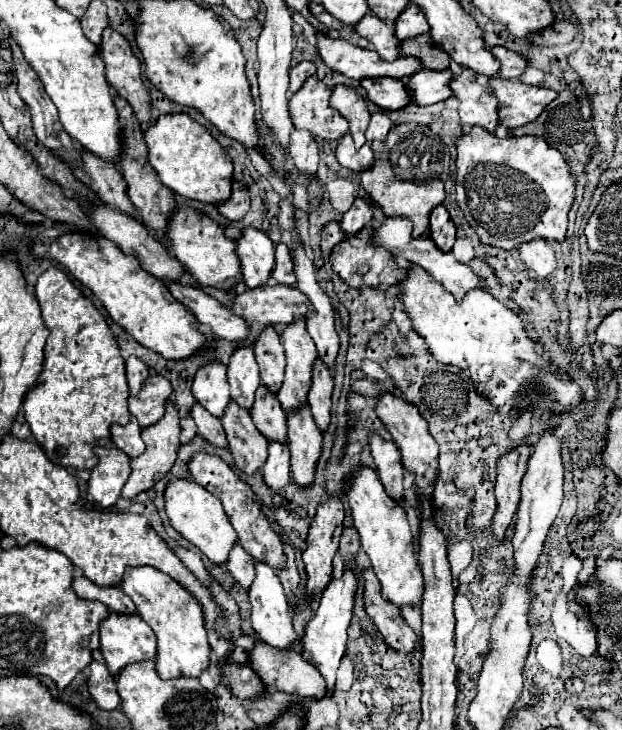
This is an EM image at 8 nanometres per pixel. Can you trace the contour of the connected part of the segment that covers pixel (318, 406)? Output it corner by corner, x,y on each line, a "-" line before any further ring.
317,359
313,367
313,383
309,391
309,407
311,407
315,425
319,427
321,433
327,431
331,421
331,391
333,391
331,371
329,367
325,367
325,363

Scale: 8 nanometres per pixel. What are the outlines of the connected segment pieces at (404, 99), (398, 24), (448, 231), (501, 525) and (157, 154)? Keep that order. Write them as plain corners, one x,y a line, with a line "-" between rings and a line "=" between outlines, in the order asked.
391,77
363,79
361,87
367,91
369,99
385,111
397,111
411,103
409,89
405,89
405,83
391,79
=
409,5
395,21
395,35
397,39
401,37
401,41
423,35
427,31
429,31
429,23
421,13
421,9
417,9
417,5
=
439,205
437,209
433,209
429,229
431,229
431,239
437,243
437,247
451,251
455,243
455,223
451,221
445,205
=
521,445
513,449
509,455
499,459
497,465
497,483
495,483
495,497
497,497
497,511
493,515
493,539
501,543
513,517
517,513
519,497
521,497
521,477
525,475
525,465
529,461
531,447
=
185,113
163,115
145,131
145,143
149,147
149,163
153,165
165,187
169,187
173,193
185,199
217,205
219,213
227,217
231,223
241,221
245,217
245,213
249,211
249,191
243,183
233,181
231,195
233,179
231,157
203,125
199,125

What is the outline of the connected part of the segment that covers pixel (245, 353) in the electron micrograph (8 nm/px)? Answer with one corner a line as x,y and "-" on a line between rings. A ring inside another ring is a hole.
239,347
231,355
227,377
229,377
229,385
231,385
231,399
239,407
251,411
255,391
261,385
255,353
251,347

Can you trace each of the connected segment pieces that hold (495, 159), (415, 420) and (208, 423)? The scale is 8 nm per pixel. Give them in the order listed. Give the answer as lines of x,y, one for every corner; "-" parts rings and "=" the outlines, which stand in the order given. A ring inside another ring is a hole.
473,127
471,133
465,133
463,137
457,139
457,205
463,209
469,225
477,231
481,243
501,247
501,249
517,249
521,243
533,241
533,239
553,239
553,241
563,241
567,233
567,213
575,201
575,181
569,171
569,165
565,163
563,155
549,147
541,137
511,137
511,139
499,139
493,133
487,133
481,127
=
383,393
379,397
379,405
377,405
377,415
379,419
385,423
387,431
391,433
395,445
399,447
401,455
403,455
403,465
409,473
415,475
415,493
425,497
425,499
433,499
433,491
435,491
435,477
437,477
437,457
439,457
439,445
435,443
435,439
431,437
429,429
427,429
427,421
419,415
415,405
409,405
407,401
403,401
397,393
=
199,403
191,409
191,417
193,417
195,425
197,425
199,435
205,441
209,441
209,443
213,443
215,447
221,447
221,449
227,447
225,431
223,431
223,425
221,425
221,421
217,417
211,417
211,413
205,411

